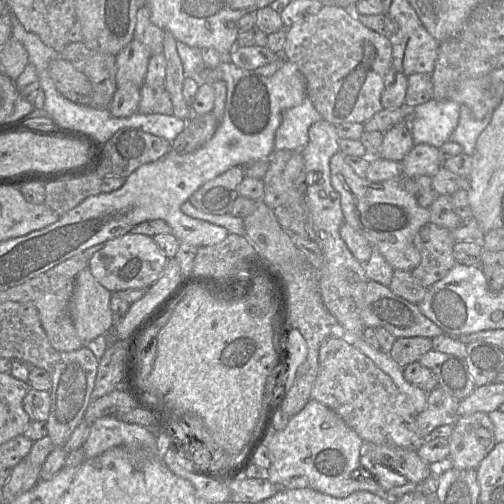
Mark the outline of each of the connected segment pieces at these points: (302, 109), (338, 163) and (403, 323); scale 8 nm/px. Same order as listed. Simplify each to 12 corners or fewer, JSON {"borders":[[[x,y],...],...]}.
{"borders":[[[311,100],[287,109],[275,151],[302,150],[322,119]],[[329,162],[344,222],[393,270],[420,261],[428,208],[399,179],[359,177]],[[374,281],[360,317],[396,339],[445,334],[417,305]]]}

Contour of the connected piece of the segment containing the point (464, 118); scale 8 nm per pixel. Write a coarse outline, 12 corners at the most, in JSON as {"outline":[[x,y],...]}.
{"outline":[[460,105],[459,120],[449,141],[471,155],[491,115],[474,118]]}

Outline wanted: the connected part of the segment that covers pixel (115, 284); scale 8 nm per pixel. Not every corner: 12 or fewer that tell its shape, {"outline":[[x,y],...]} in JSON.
{"outline":[[127,233],[88,260],[115,293],[148,289],[167,259],[152,237]]}

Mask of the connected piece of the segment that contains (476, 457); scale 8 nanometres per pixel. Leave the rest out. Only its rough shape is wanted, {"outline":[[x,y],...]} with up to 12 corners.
{"outline":[[484,412],[458,417],[450,467],[476,470],[496,444]]}

